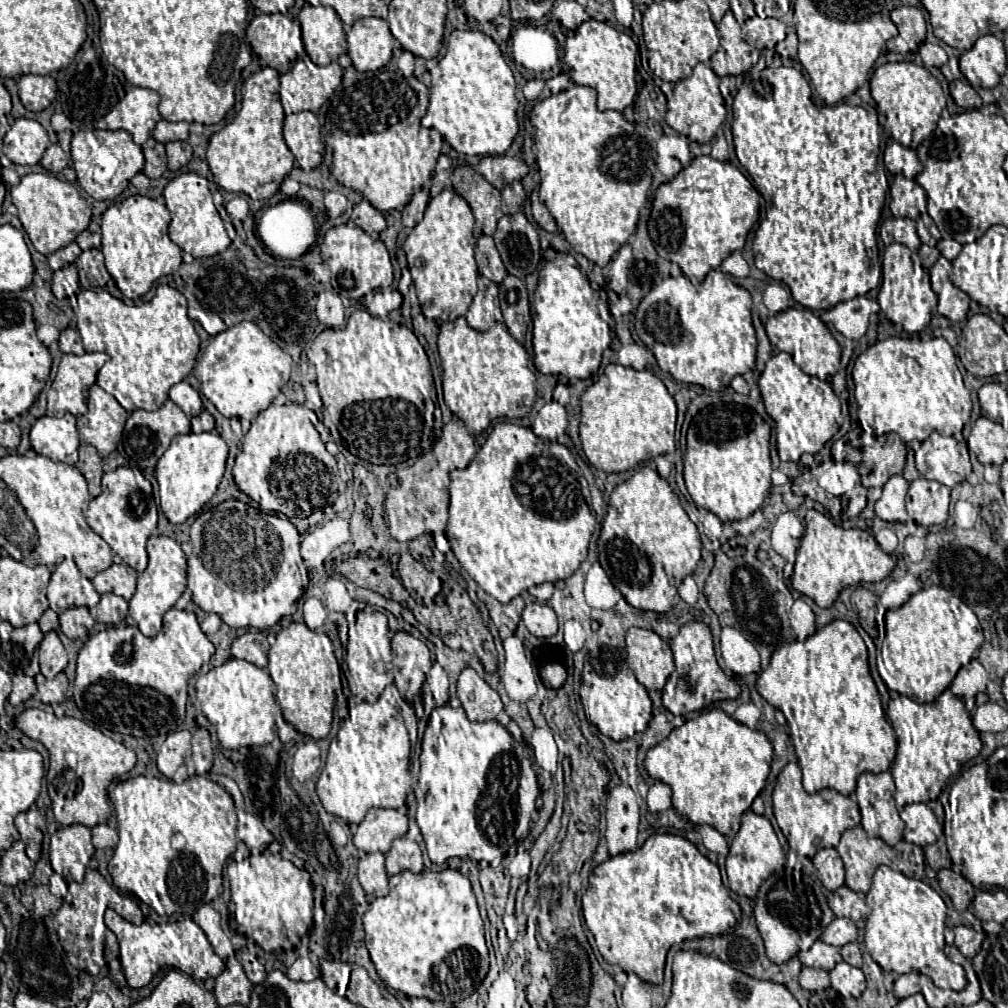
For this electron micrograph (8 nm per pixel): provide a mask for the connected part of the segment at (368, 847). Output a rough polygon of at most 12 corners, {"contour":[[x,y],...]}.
{"contour":[[369,810],[353,834],[363,852],[387,852],[407,834],[407,814]]}

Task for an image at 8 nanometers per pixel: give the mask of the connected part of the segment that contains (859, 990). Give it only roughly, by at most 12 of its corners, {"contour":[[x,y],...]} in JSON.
{"contour":[[839,962],[831,972],[831,988],[843,998],[855,998],[865,990],[859,968]]}

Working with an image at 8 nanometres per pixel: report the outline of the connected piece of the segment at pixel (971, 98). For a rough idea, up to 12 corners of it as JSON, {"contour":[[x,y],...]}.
{"contour":[[967,82],[949,84],[955,104],[981,108],[979,94]]}

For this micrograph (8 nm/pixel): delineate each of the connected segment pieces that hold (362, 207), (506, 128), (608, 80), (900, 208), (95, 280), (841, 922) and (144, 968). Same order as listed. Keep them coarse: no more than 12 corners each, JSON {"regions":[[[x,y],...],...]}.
{"regions":[[[361,200],[351,220],[367,234],[385,230],[385,218],[367,200]],[[455,30],[421,126],[459,154],[519,132],[513,72],[483,32]],[[597,20],[565,42],[575,84],[597,90],[599,110],[637,96],[637,44]],[[903,174],[889,190],[894,217],[917,220],[927,212],[927,194]],[[101,250],[77,258],[79,282],[87,290],[103,288],[111,274]],[[835,918],[821,934],[831,946],[857,940],[851,918]],[[109,908],[123,974],[147,986],[163,968],[195,980],[225,962],[191,918],[135,926]]]}

